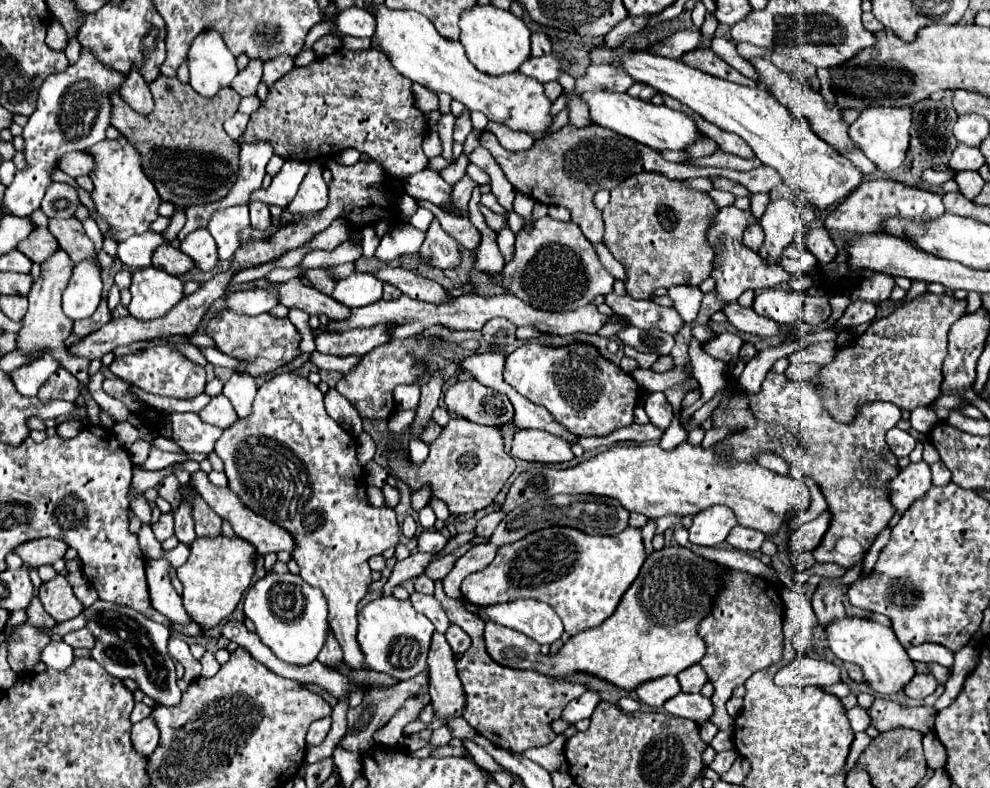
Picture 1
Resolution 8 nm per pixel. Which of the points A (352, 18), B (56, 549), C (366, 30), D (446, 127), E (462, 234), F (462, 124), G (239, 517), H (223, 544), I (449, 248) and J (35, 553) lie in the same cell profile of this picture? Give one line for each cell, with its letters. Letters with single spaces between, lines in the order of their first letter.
A C
B J
D
E
F
G
H
I

